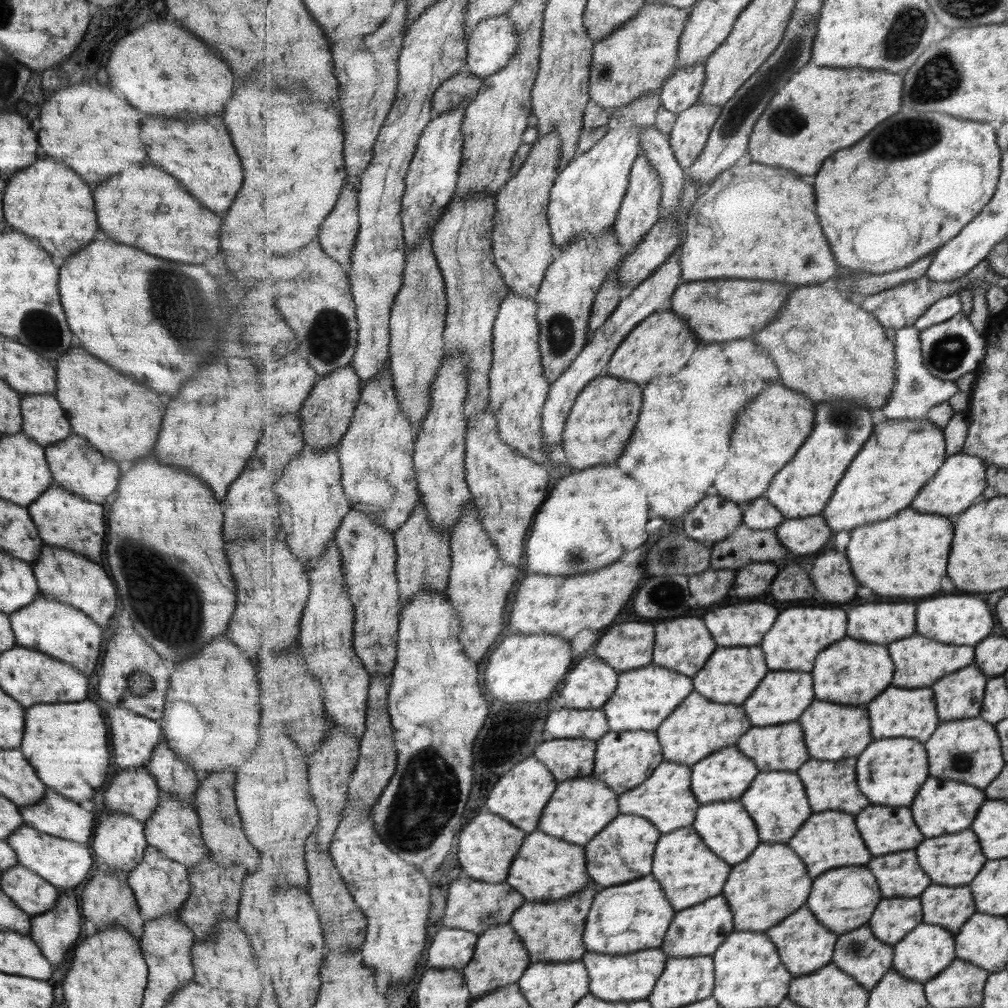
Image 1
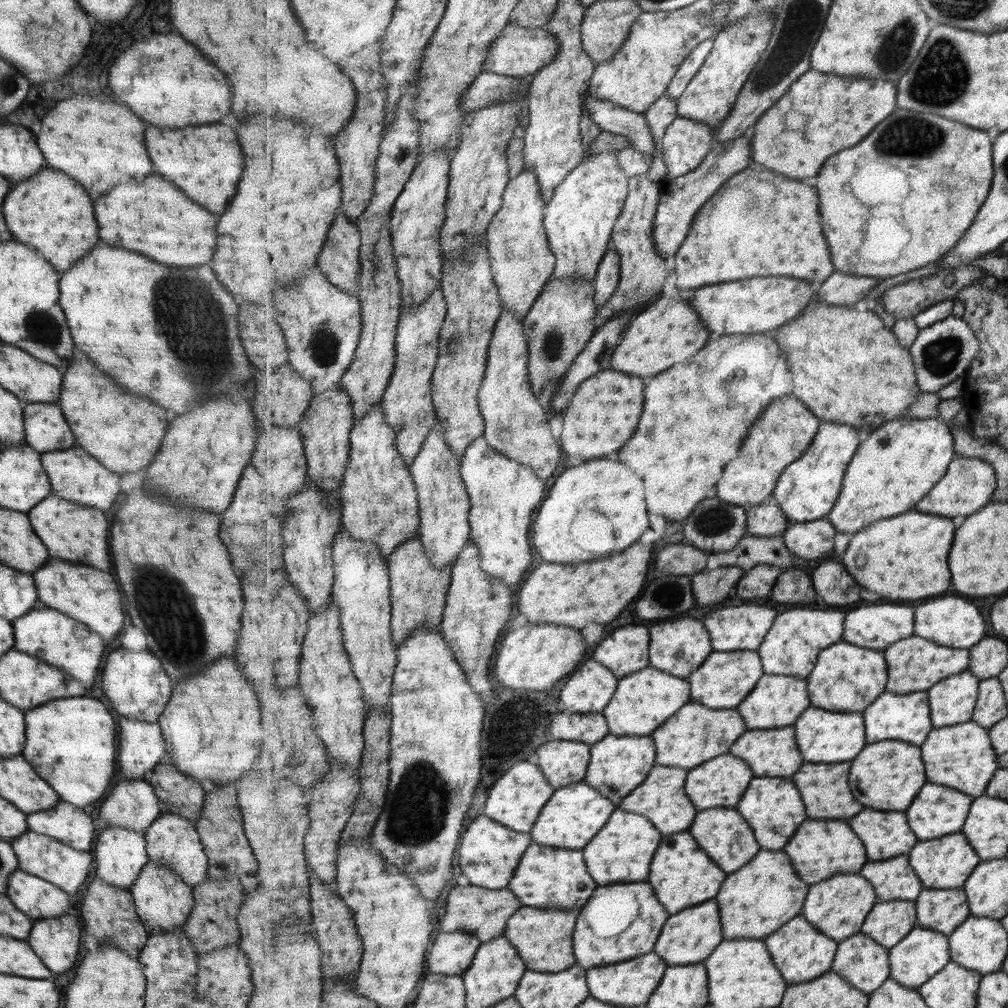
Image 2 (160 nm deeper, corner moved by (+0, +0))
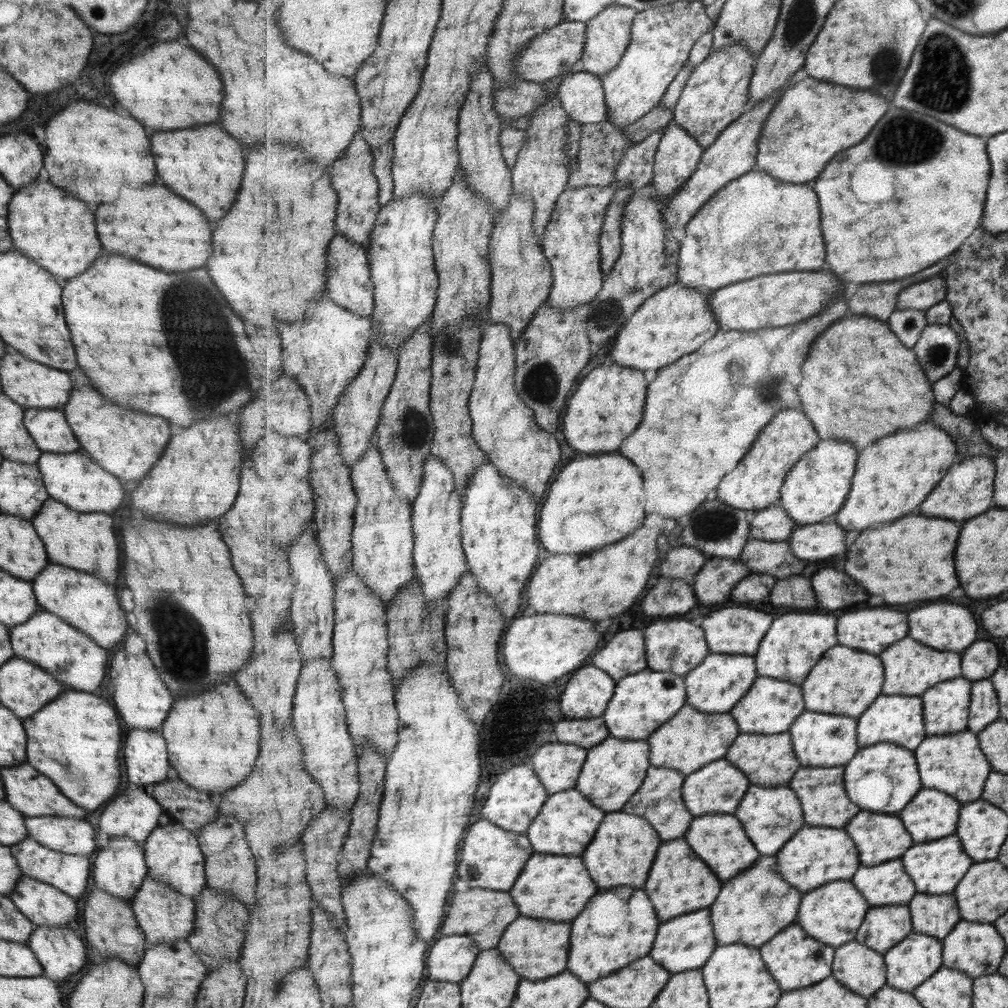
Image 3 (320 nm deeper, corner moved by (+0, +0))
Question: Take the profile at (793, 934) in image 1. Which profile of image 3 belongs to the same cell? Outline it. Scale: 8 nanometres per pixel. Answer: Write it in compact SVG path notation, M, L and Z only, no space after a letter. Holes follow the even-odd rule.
M800 924L789 926L789 930L784 929L760 950L765 964L769 966L769 972L773 974L773 978L777 978L784 992L807 988L824 981L834 973L832 966L836 959L836 950L809 936Z

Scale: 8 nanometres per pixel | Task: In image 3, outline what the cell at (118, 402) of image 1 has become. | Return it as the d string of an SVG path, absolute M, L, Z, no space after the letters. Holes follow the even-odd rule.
M87 384L73 386L63 414L79 446L89 454L89 458L105 472L125 480L141 480L163 454L163 448L169 440L169 426L163 418L119 408L101 398Z

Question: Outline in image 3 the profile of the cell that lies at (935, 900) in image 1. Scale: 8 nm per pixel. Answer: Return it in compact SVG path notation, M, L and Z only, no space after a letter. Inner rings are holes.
M954 893L929 896L916 894L907 905L912 911L914 931L941 941L962 921L960 906Z

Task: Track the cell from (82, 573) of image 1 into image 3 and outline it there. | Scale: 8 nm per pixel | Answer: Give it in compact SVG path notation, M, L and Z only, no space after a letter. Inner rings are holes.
M55 564L46 566L31 583L38 610L53 614L65 624L87 634L102 649L107 650L121 642L128 626L125 610L121 609L118 600L120 585L107 584L90 574Z

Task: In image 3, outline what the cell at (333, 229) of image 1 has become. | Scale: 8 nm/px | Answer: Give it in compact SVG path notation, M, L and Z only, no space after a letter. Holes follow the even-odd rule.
M338 233L329 245L329 270L328 288L326 295L339 306L350 310L353 314L360 314L370 318L373 314L376 301L374 298L374 286L372 281L372 267L369 254L365 245L361 245L344 234Z

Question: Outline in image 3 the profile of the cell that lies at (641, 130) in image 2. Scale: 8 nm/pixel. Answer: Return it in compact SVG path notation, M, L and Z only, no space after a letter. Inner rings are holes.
M583 70L565 77L556 92L573 121L593 124L608 120L602 78Z

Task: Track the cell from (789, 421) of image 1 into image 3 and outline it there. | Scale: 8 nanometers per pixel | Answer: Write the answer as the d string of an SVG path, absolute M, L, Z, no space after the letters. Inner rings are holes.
M781 410L773 422L769 422L769 430L761 432L761 438L757 440L757 446L749 452L749 458L745 458L743 464L733 470L721 482L719 486L719 500L729 502L729 506L747 510L751 514L768 509L781 500L781 488L789 474L789 470L819 444L819 434L813 426L813 422L799 410Z

